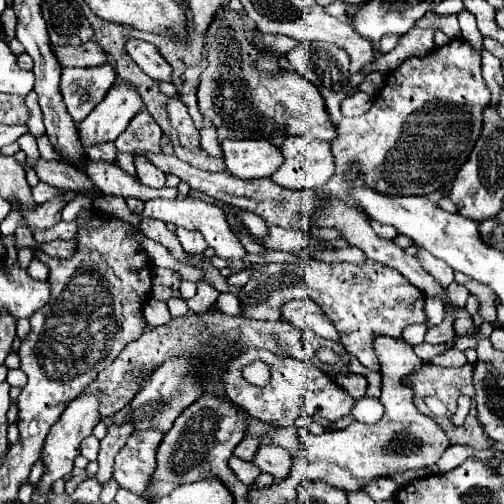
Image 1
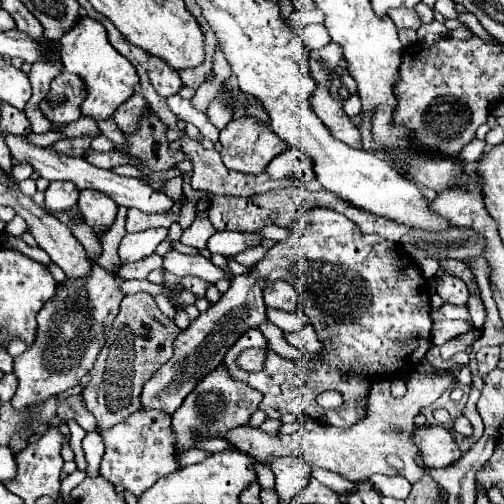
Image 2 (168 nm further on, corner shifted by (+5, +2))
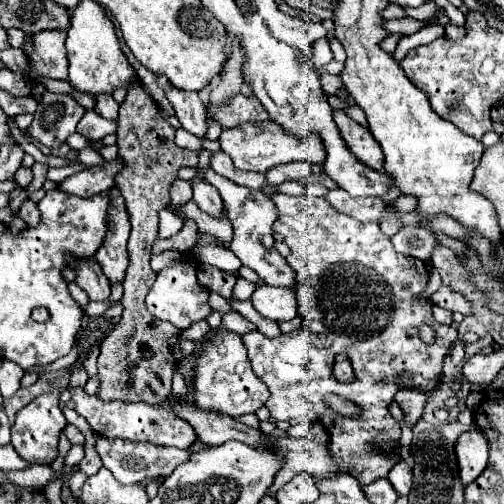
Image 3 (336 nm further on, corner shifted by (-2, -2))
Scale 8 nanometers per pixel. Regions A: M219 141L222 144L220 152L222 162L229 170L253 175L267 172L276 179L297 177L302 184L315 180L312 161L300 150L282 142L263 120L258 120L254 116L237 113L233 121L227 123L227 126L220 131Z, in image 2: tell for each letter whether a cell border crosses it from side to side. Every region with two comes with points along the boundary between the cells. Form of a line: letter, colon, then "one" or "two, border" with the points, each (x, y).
A: two, border (290, 147), (279, 153), (265, 167), (266, 171)

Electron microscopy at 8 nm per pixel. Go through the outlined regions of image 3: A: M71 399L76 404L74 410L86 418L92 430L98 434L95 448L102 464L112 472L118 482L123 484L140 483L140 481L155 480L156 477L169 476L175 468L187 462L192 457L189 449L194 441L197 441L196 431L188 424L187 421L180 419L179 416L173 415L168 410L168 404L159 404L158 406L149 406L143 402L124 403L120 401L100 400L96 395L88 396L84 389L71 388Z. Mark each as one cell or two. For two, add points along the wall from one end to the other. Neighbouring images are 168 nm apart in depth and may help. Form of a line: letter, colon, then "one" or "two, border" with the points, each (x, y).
A: two, border (98, 435), (149, 441), (157, 445), (188, 449)

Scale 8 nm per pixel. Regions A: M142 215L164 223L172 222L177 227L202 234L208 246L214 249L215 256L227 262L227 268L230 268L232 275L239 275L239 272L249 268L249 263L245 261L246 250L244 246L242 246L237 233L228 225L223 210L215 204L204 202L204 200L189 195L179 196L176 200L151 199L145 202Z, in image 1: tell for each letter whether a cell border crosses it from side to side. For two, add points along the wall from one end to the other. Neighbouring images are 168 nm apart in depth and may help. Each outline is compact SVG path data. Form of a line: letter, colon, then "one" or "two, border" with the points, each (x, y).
A: one

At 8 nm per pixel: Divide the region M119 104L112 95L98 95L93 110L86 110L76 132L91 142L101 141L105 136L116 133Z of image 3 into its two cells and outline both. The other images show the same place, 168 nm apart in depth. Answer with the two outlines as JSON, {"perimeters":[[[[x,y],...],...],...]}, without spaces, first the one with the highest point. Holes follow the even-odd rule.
{"perimeters":[[[[98,95],[94,112],[97,112],[102,118],[110,120],[110,122],[117,122],[119,115],[119,104],[112,95]]],[[[94,109],[86,110],[76,126],[76,132],[91,142],[101,141],[105,136],[116,133],[118,130],[117,122],[110,122],[110,120],[102,118],[97,112],[94,112]]]]}

